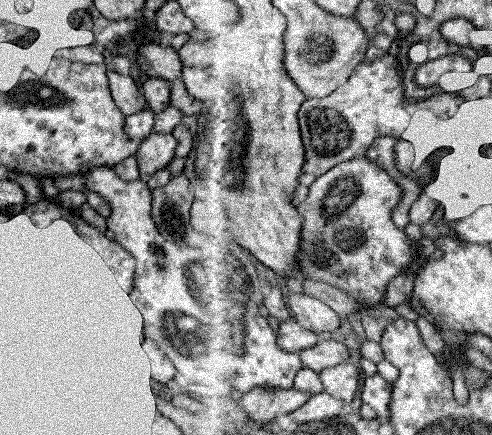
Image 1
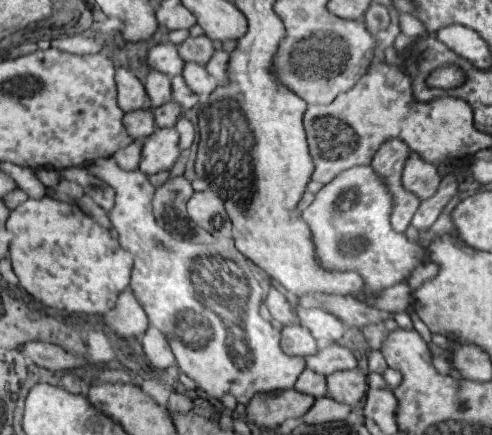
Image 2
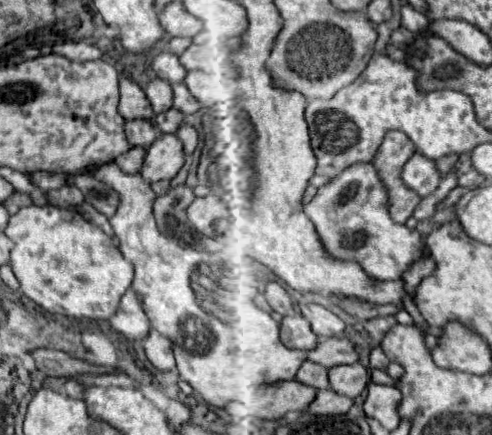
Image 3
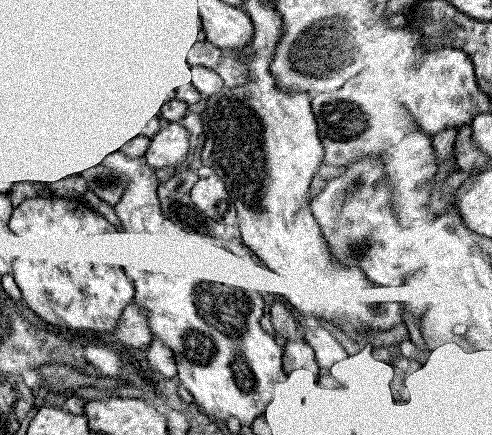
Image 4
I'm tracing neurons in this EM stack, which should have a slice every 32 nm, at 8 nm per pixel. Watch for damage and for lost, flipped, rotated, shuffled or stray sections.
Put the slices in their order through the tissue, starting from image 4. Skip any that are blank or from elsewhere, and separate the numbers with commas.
4, 3, 2, 1

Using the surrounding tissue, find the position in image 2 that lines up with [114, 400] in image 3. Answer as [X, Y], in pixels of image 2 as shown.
[114, 394]

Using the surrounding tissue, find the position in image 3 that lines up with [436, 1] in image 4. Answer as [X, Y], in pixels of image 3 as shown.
[436, 43]

